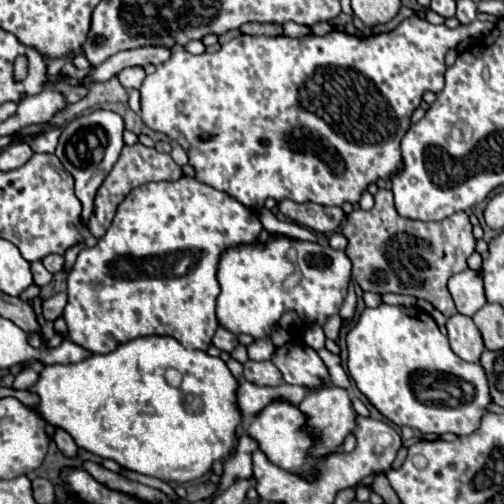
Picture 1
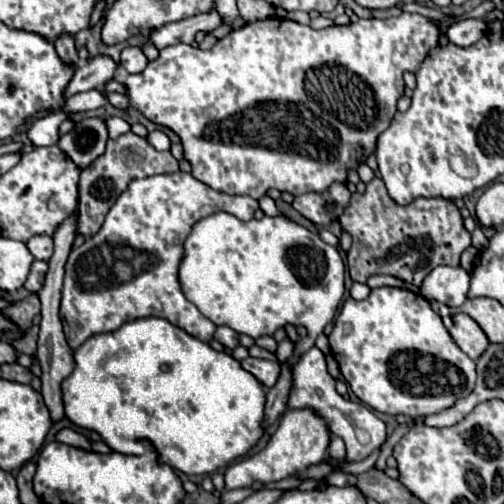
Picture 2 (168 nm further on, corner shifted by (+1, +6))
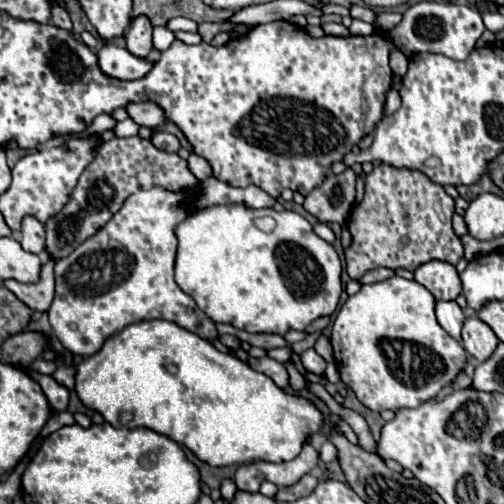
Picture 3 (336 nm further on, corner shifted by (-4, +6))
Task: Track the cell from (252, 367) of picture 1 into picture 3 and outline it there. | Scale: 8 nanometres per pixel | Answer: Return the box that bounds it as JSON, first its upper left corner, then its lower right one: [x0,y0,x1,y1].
[248,356,288,390]

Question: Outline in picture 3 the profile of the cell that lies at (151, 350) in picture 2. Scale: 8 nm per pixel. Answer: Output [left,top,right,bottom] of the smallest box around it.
[74,320,322,468]

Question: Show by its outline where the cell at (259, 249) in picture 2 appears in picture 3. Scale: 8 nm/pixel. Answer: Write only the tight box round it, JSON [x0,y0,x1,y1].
[176,206,342,334]

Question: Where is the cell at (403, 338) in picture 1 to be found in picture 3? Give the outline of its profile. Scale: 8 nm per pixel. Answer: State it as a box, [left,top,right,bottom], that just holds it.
[330,276,468,412]

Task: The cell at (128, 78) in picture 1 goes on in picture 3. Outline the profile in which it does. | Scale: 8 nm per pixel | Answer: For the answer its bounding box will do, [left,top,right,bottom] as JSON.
[126,16,152,58]

